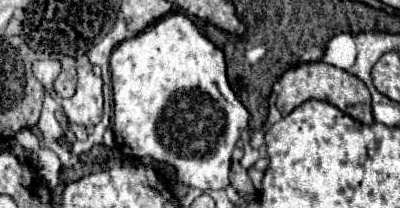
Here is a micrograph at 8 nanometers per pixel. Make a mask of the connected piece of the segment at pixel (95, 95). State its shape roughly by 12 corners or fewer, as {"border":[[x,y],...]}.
{"border":[[81,57],[75,95],[61,107],[71,123],[93,127],[103,115],[103,81]]}

